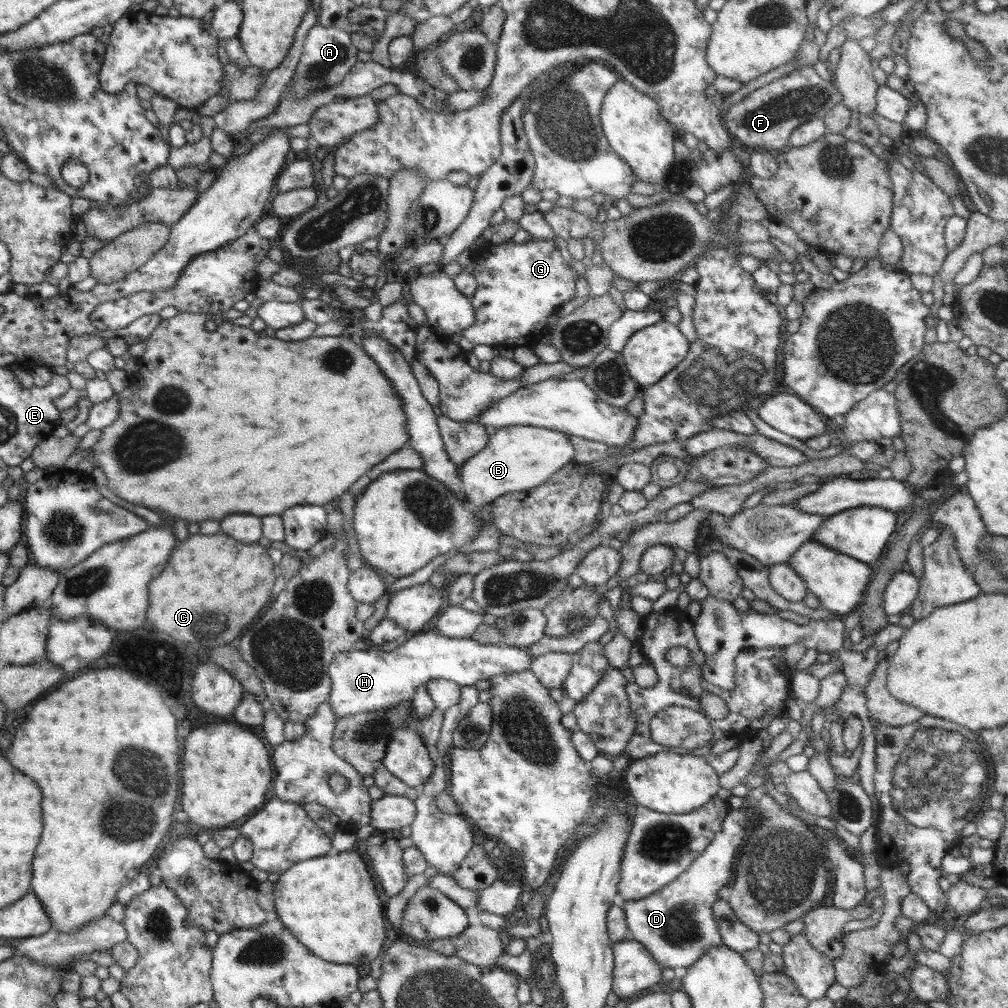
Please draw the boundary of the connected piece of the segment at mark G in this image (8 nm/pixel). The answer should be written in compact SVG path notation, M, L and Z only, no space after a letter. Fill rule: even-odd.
M534 238L531 242L526 242L523 244L515 243L514 241L506 241L502 244L491 244L486 243L486 246L482 246L478 251L473 254L473 262L476 263L474 266L473 276L476 279L477 288L475 293L471 296L470 302L474 307L475 312L475 321L472 323L472 326L465 328L462 331L462 341L457 344L462 348L464 352L471 352L477 344L487 344L488 346L495 347L510 347L515 348L522 344L532 345L536 343L538 340L544 336L544 332L546 331L548 316L551 314L555 314L559 308L561 308L565 303L571 300L574 296L576 280L578 279L578 275L576 271L572 268L568 268L567 264L564 261L562 255L560 255L560 251L555 247L555 244L549 240L542 240Z

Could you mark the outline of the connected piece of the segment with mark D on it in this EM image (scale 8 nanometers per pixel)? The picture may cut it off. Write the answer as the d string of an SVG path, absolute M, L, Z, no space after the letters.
M729 809L720 832L691 865L676 880L643 900L621 901L627 916L630 938L637 940L662 967L680 968L692 966L705 950L722 946L711 906L720 898L723 886L732 882L732 864L736 860L736 848L741 845L743 835L748 832L754 816L747 810Z

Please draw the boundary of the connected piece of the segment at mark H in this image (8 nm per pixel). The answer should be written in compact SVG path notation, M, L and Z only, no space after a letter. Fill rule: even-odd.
M437 630L410 634L393 652L365 649L350 650L338 653L329 666L331 680L330 699L328 700L337 718L361 712L372 712L383 708L394 707L400 703L410 704L420 686L425 686L432 679L444 679L464 686L475 686L479 680L487 680L504 676L508 673L518 673L529 669L534 657L528 651L511 645L484 645L468 638L448 638Z

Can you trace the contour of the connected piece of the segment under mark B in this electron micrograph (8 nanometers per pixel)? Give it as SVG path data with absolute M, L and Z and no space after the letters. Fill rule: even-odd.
M510 425L498 428L486 446L460 465L462 488L472 513L496 498L543 485L555 472L574 462L575 446L569 435L541 426Z

